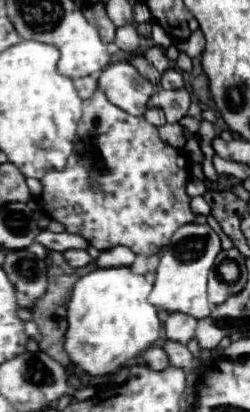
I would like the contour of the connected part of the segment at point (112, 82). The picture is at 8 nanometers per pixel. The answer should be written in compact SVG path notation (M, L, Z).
M129 62L109 64L99 76L99 88L115 106L133 116L143 116L149 98L159 92L159 86L145 80Z

